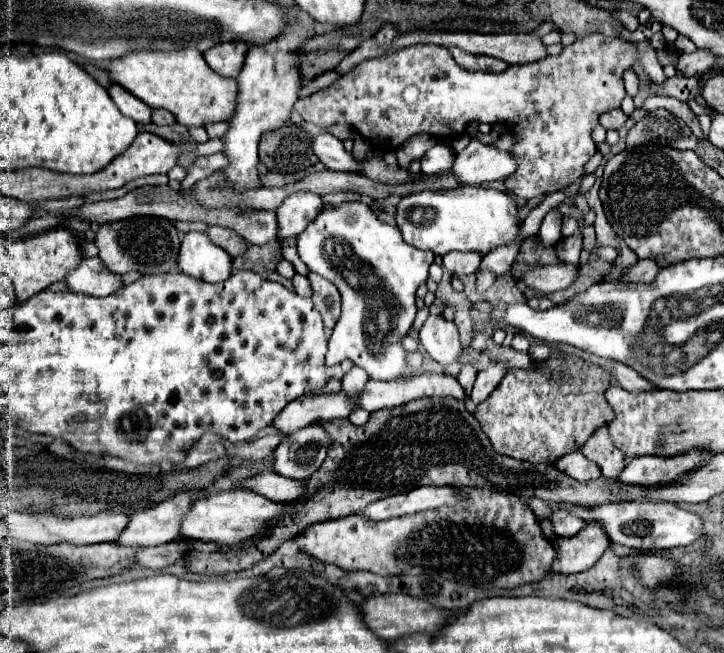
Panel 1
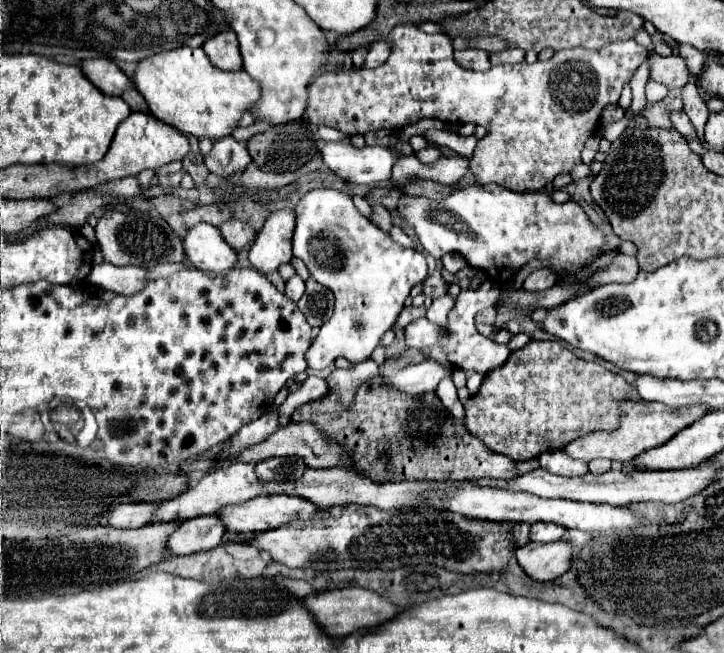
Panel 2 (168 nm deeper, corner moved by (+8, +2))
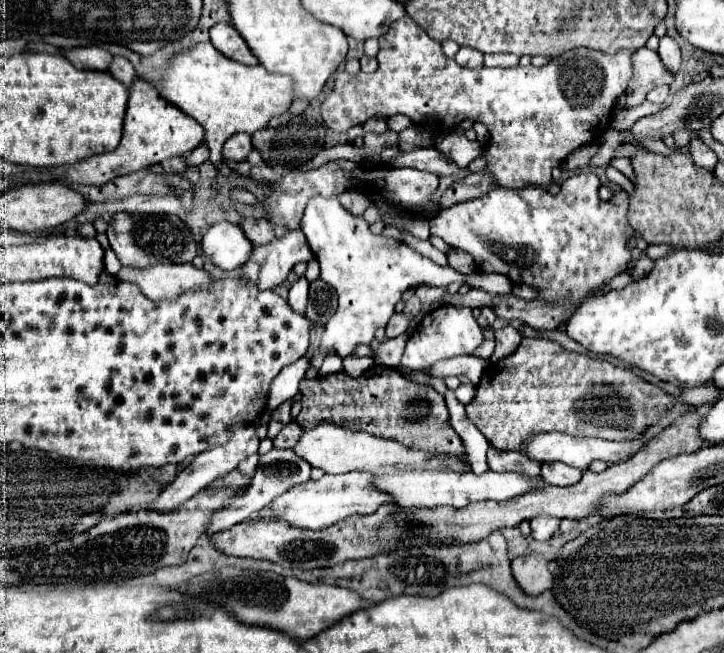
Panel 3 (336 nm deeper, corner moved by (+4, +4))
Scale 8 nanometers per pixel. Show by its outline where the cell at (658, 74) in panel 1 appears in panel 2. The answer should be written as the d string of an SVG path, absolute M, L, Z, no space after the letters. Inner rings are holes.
M648 80L648 84L646 84L646 98L648 98L648 102L660 102L660 100L666 98L666 94L668 94L666 86L660 86L660 84Z

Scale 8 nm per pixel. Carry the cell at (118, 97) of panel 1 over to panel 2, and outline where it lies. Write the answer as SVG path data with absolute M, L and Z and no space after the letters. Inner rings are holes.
M110 58L82 60L80 70L96 88L100 88L104 94L110 94L110 96L120 96L124 88L130 84L128 76Z

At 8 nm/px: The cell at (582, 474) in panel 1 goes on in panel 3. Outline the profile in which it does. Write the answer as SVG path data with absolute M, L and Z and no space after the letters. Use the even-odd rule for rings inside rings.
M542 464L542 478L546 484L552 486L572 486L580 480L580 476L584 474L584 470L580 468L572 468L568 464Z

